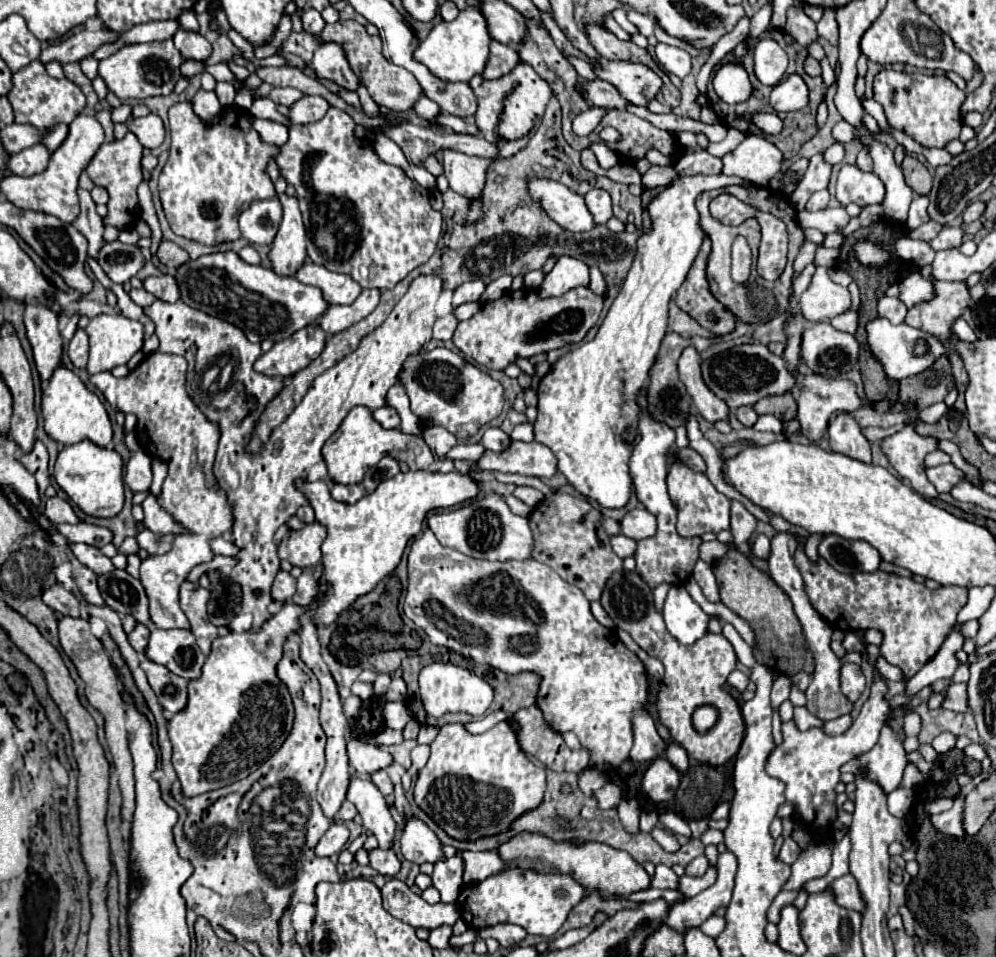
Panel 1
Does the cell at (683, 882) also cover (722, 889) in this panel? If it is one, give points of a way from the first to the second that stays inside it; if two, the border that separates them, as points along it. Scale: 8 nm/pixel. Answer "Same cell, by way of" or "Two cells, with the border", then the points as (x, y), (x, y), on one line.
Two cells, with the border (683, 900), (691, 899), (692, 897), (699, 895), (702, 891), (708, 889), (708, 887), (711, 887), (716, 882), (717, 879), (716, 868)

